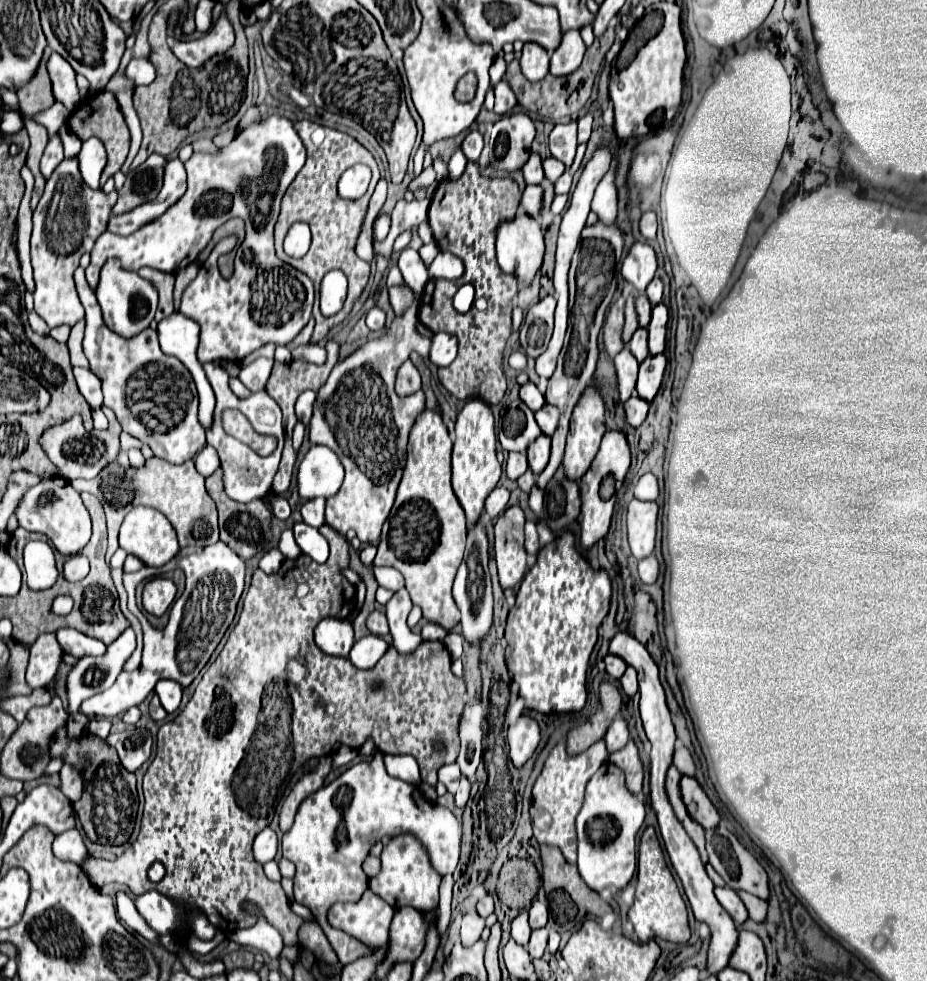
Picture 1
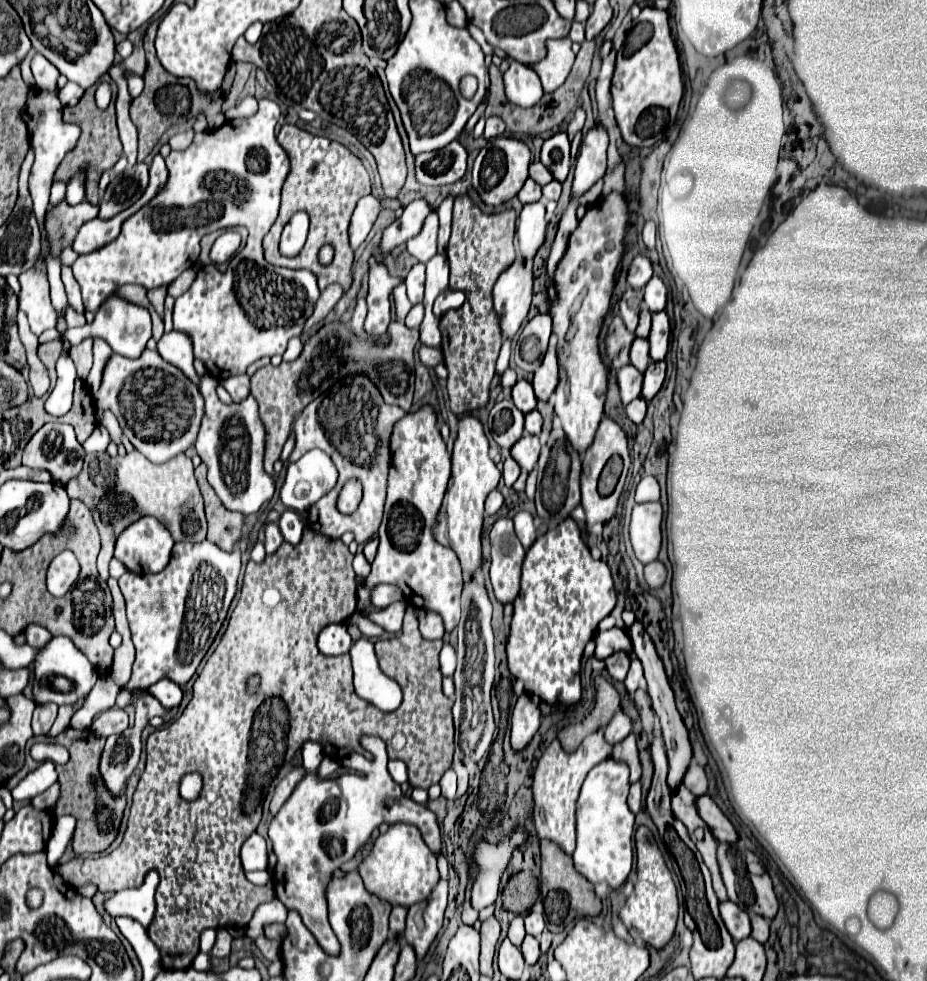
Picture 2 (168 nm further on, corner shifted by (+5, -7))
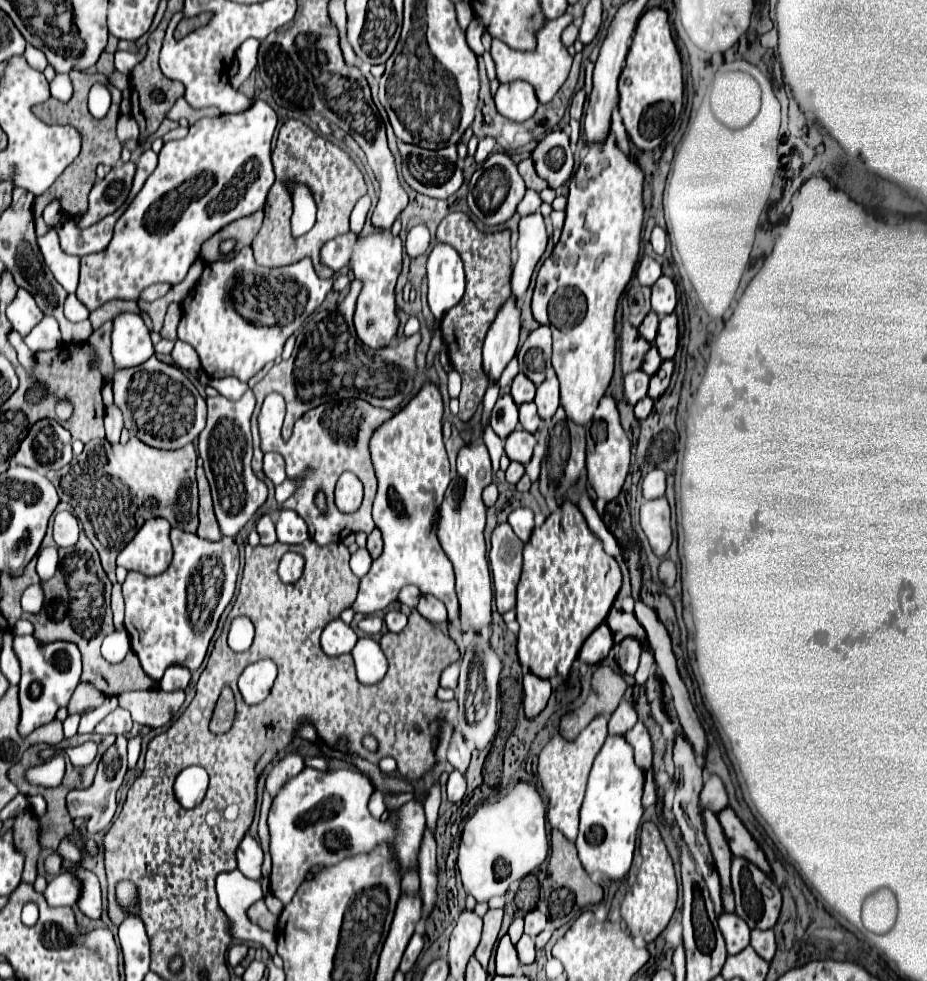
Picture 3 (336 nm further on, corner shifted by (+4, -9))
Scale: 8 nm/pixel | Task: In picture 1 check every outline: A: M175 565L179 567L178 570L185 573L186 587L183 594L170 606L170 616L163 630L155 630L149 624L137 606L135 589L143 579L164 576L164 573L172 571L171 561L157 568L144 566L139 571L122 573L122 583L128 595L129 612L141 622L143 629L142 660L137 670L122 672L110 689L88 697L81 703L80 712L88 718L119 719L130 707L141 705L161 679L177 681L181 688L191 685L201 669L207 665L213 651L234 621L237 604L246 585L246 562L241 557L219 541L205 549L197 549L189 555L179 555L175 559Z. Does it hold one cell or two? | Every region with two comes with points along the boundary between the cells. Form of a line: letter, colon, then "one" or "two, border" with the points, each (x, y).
A: one

